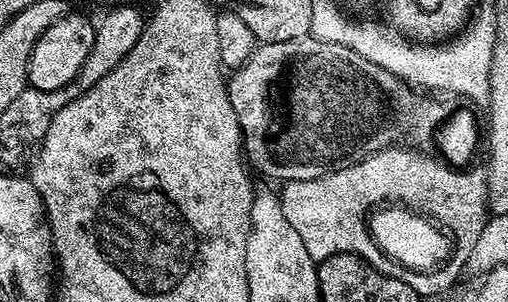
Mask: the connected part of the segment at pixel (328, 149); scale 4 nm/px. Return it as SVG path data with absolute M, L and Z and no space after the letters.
M299 40L274 44L276 57L294 66L290 70L294 86L286 94L290 102L286 102L283 111L284 128L298 138L286 154L280 151L281 166L286 166L286 170L274 170L274 180L303 182L354 166L379 148L401 143L398 141L406 130L413 128L414 122L418 126L439 125L441 157L451 167L465 167L473 156L478 146L478 122L472 111L454 110L450 114L449 108L434 98L417 102L410 95L409 85L338 42Z

